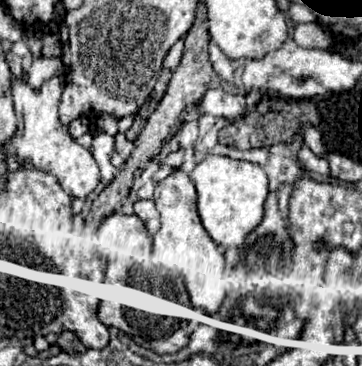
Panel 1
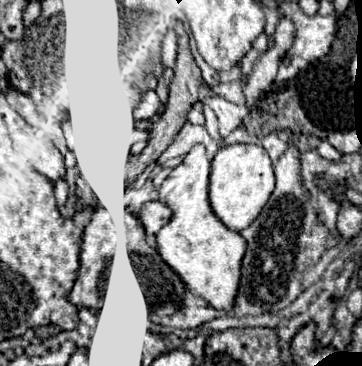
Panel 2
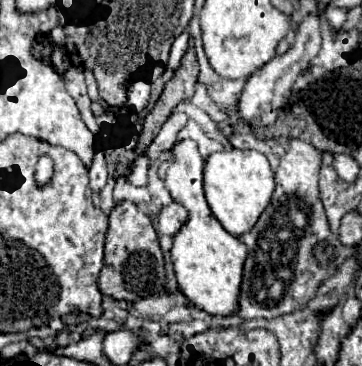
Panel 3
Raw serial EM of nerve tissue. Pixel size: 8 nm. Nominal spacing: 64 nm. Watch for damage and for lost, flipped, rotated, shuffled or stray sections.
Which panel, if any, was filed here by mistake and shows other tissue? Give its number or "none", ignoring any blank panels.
none

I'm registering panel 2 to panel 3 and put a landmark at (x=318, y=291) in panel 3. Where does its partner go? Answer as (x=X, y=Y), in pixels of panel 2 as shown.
(x=320, y=281)

